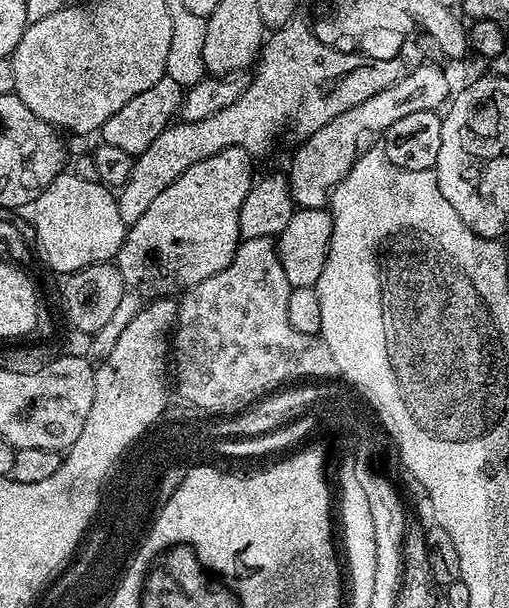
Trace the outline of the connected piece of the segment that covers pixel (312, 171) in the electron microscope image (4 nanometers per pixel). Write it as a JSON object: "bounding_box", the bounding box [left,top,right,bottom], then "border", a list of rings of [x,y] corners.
{"bounding_box":[288,63,452,209],"border":[[[435,63],[417,65],[404,79],[392,83],[392,87],[384,87],[372,95],[372,99],[364,99],[356,107],[336,115],[332,123],[324,123],[320,131],[305,138],[302,145],[294,153],[288,168],[290,193],[294,197],[295,206],[299,209],[326,209],[330,203],[332,190],[348,175],[354,161],[361,155],[363,149],[371,144],[370,141],[385,133],[392,123],[413,115],[416,111],[441,110],[451,98],[452,88],[442,71],[443,66]]]}

